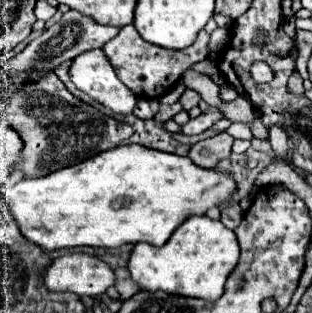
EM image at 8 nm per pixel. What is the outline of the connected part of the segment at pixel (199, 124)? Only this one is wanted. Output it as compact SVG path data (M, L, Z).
M210 106L204 114L200 114L198 118L194 118L194 120L190 120L188 124L184 124L182 126L182 132L184 134L202 134L202 132L206 132L208 128L212 128L218 120L222 120L224 118L224 114L222 114L222 110L220 108L216 108L216 106Z

